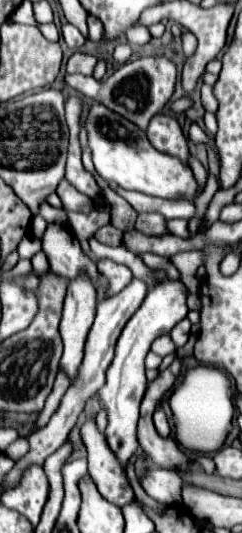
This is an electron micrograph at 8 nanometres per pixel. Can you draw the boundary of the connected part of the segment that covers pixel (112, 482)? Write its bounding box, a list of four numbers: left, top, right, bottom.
[81,422,135,508]

